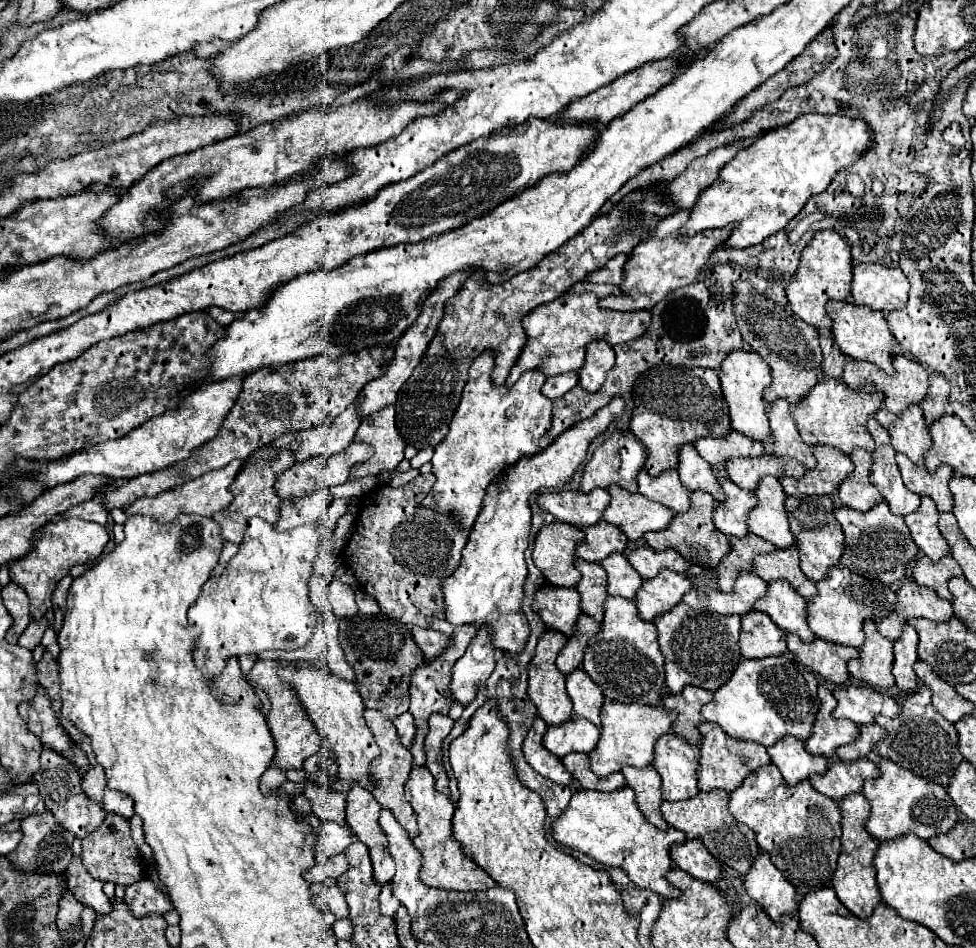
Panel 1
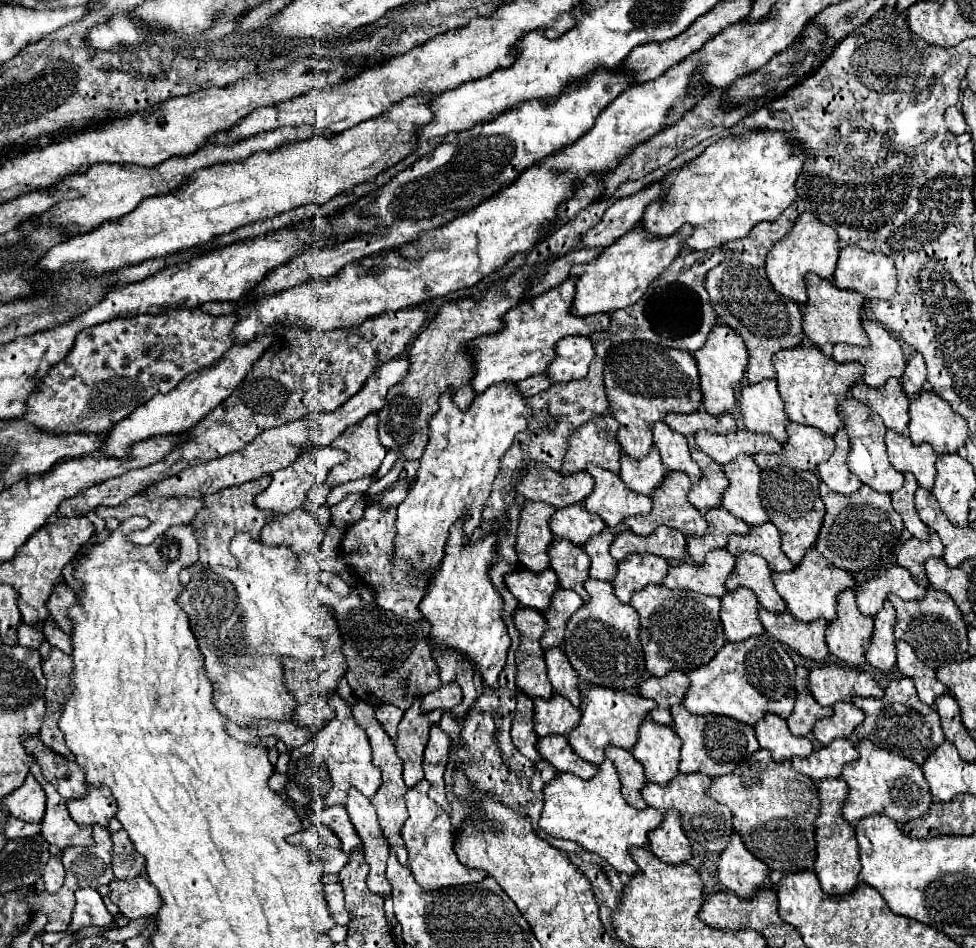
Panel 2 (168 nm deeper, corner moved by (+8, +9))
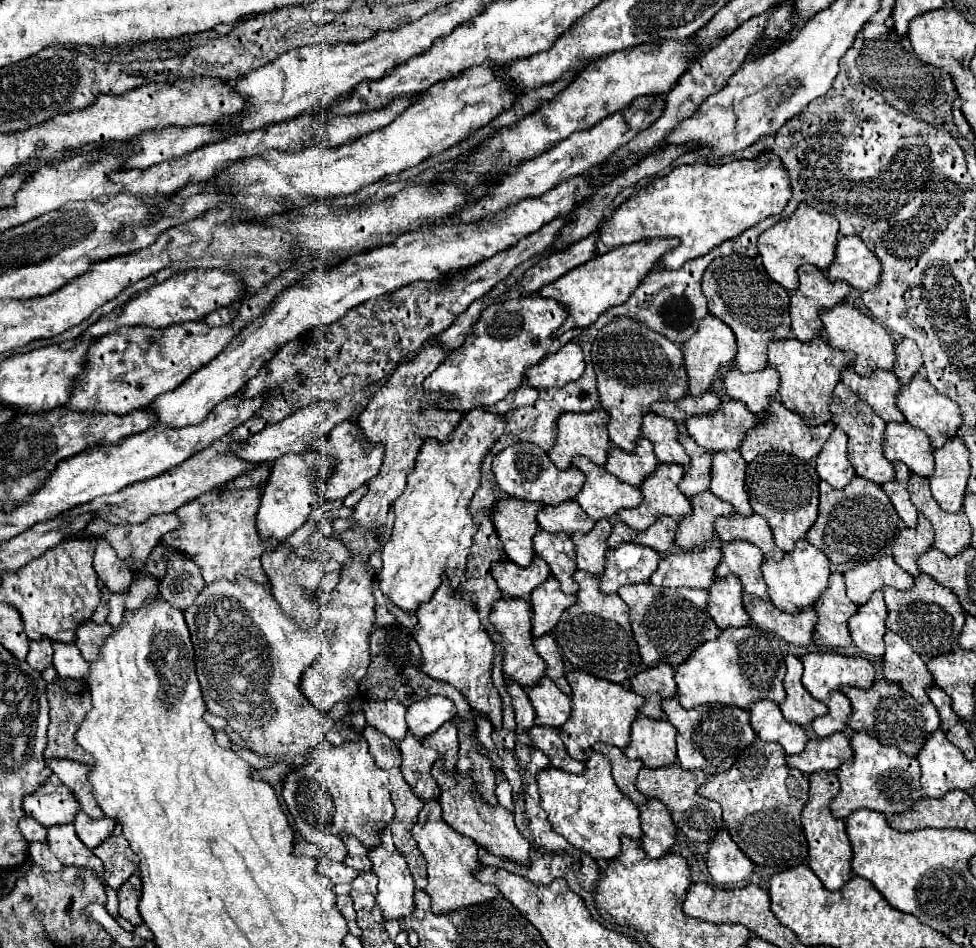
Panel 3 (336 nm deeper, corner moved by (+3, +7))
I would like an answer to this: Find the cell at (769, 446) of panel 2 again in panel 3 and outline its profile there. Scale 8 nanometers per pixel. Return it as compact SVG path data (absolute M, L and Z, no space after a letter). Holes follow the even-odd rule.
M723 398L713 414L687 418L685 428L699 446L715 452L739 448L745 432L751 430L751 424L755 424L755 420L755 414L749 412L743 402Z

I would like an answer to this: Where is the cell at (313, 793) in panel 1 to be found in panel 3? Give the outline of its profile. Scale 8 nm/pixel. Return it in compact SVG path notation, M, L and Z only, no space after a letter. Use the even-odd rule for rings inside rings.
M341 836L341 840L345 842L347 850L349 850L349 858L345 858L343 862L351 868L355 868L357 872L367 872L371 870L371 860L367 858L367 850L357 842L357 840L351 840L349 836Z

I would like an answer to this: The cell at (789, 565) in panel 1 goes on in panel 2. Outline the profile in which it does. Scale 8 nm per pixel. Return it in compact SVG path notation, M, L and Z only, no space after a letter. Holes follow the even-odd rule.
M766 522L762 526L754 526L748 536L730 536L730 542L726 550L734 556L752 552L762 556L772 572L790 572L794 570L794 564L786 558L786 554L780 548L780 532L772 522Z

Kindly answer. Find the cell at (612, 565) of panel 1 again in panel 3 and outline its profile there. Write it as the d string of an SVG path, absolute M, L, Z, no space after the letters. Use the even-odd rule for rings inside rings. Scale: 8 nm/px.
M607 518L597 520L593 530L587 534L571 534L571 540L575 544L575 564L577 568L591 572L599 576L603 572L605 564L605 552L607 552L607 536L611 532L611 524Z

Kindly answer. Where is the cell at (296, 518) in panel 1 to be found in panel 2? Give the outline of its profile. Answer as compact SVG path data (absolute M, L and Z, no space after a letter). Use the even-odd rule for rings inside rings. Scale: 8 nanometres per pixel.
M302 504L292 512L274 516L274 520L262 528L260 538L266 544L286 542L298 556L300 552L320 544L324 538L324 530L316 524L316 518L312 512L308 512L306 504Z

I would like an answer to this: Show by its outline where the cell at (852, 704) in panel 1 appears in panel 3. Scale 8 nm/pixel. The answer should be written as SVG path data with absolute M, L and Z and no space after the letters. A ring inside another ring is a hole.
M809 652L801 656L803 686L819 702L827 702L833 690L843 686L871 688L875 680L873 664L863 656L843 656L837 652Z

